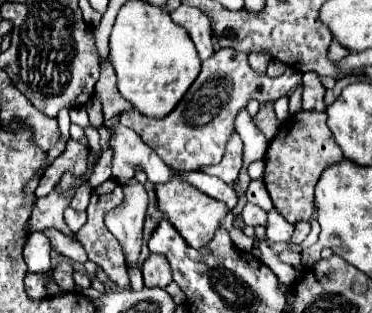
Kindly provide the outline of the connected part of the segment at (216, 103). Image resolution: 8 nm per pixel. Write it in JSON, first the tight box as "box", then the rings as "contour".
{"box":[119,48,301,172],"contour":[[[221,48],[203,62],[201,74],[167,118],[155,120],[135,110],[127,110],[119,116],[119,122],[135,130],[141,140],[145,140],[145,144],[149,144],[157,152],[157,156],[161,156],[161,160],[171,168],[199,172],[203,166],[221,162],[229,136],[235,134],[233,122],[237,114],[247,108],[249,100],[257,100],[261,106],[265,106],[281,96],[287,96],[291,88],[299,86],[299,82],[301,72],[297,68],[285,70],[281,76],[271,78],[267,74],[255,72],[247,62],[245,52],[237,52],[235,48]]]}

